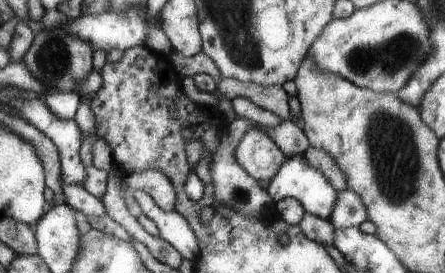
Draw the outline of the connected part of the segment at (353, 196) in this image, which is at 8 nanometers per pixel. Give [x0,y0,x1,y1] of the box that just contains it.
[328,189,368,228]

